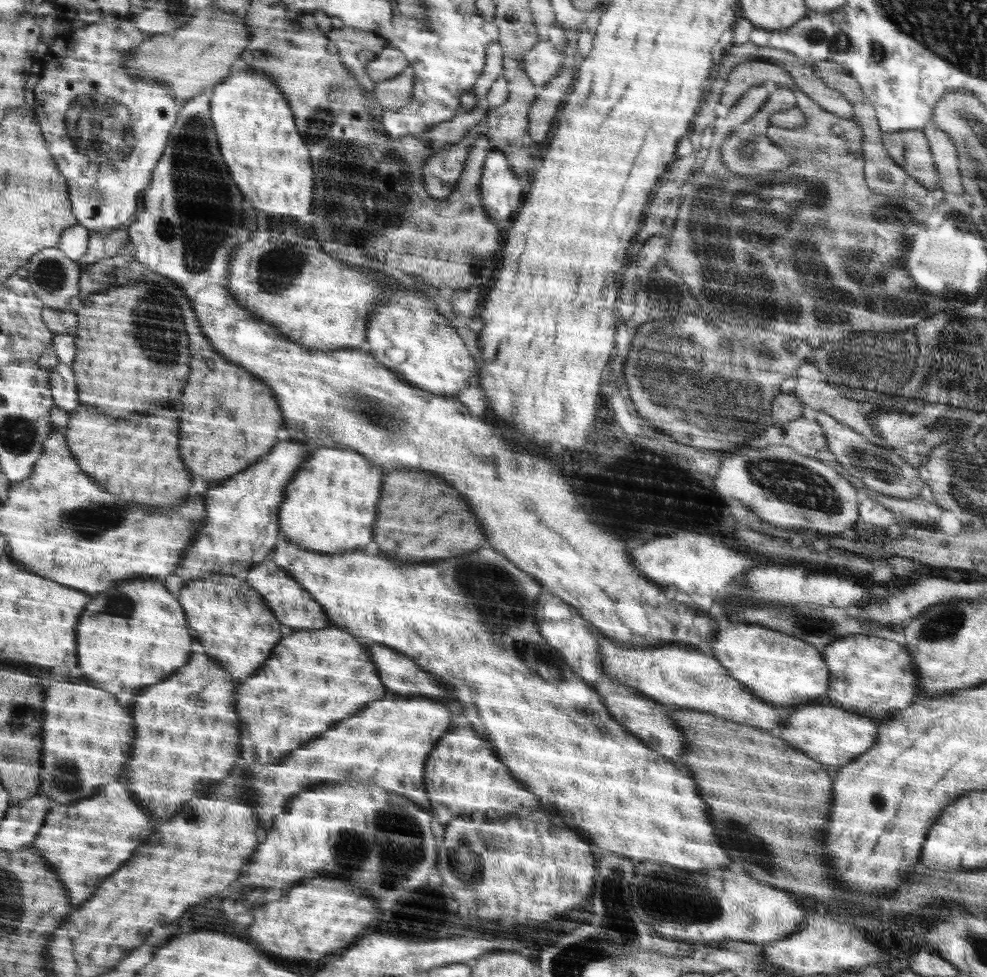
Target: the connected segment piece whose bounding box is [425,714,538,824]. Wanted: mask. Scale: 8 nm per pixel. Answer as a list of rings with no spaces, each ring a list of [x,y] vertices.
[[[462,714],[451,715],[452,726],[450,726],[450,734],[446,734],[446,738],[442,738],[442,742],[438,742],[438,750],[434,750],[434,754],[430,752],[430,766],[426,769],[426,790],[430,788],[430,800],[432,802],[432,814],[436,816],[436,820],[440,824],[448,824],[450,820],[454,820],[456,816],[470,816],[470,812],[474,810],[536,810],[538,808],[538,796],[526,792],[514,776],[510,776],[509,768],[504,764],[500,764],[500,759],[496,758],[496,750],[489,745],[476,730],[470,728],[470,722],[464,718]]]

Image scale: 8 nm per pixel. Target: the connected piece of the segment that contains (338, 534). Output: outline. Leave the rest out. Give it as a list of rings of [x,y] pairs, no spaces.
[[[325,446],[311,450],[301,469],[294,473],[293,480],[286,485],[284,500],[280,508],[280,529],[286,541],[314,552],[345,554],[364,549],[373,540],[372,524],[376,522],[376,510],[385,474],[381,464],[376,466],[365,455],[353,448]]]

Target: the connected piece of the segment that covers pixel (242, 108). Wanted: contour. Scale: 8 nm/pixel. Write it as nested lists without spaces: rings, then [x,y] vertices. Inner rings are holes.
[[[240,72],[234,78],[226,80],[222,86],[218,86],[214,94],[213,119],[222,154],[231,168],[233,179],[245,194],[245,200],[249,200],[259,211],[266,212],[273,220],[288,217],[309,219],[314,196],[314,169],[308,146],[298,134],[293,112],[288,108],[288,102],[280,90],[258,72]]]

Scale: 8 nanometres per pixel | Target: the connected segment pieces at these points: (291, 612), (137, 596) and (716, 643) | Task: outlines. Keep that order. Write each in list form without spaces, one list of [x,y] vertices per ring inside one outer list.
[[[264,560],[254,565],[243,577],[252,590],[258,590],[258,594],[263,596],[265,602],[270,602],[270,606],[274,606],[273,614],[278,614],[277,619],[291,629],[324,629],[332,624],[321,603],[274,561]]]
[[[123,582],[92,597],[86,612],[81,614],[82,626],[78,626],[79,666],[87,680],[90,678],[89,682],[117,694],[122,704],[124,696],[132,698],[132,693],[142,693],[148,686],[170,678],[178,668],[190,662],[194,634],[190,632],[188,614],[180,598],[176,599],[162,582]]]
[[[724,623],[708,647],[730,675],[773,706],[797,708],[828,694],[829,667],[816,648],[782,631],[756,623]]]

